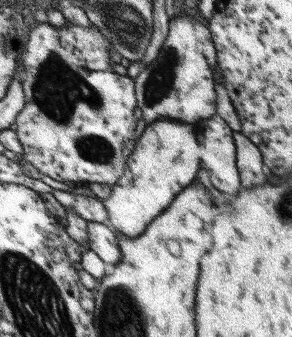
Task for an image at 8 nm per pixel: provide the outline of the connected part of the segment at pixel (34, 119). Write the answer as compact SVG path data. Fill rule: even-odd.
M43 22L31 31L29 42L25 46L27 104L16 123L17 132L24 144L24 158L40 172L61 182L98 182L113 187L126 172L128 160L136 150L135 110L139 106L139 100L135 84L131 78L115 72L95 71L78 66L75 59L66 53L61 35L53 25Z

